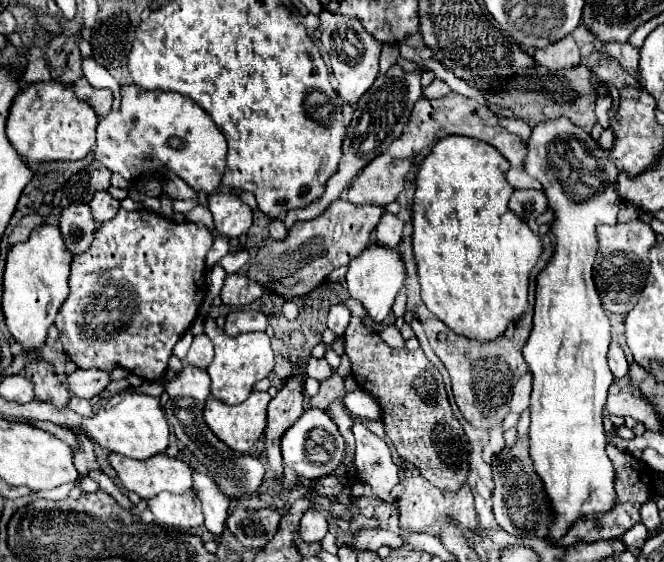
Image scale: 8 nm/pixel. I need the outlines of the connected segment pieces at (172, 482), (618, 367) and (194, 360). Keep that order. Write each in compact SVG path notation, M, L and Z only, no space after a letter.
M110 454L108 460L118 472L122 486L130 492L136 492L140 498L152 498L164 490L180 494L192 488L190 468L178 458L156 454L148 460L134 460Z
M612 342L610 344L610 350L608 350L608 364L610 364L610 370L616 378L622 378L628 374L628 360L624 356L624 350L618 342Z
M202 332L198 336L194 336L194 342L188 350L188 356L184 358L186 364L192 364L192 366L200 366L200 368L208 368L208 364L212 362L214 358L214 348L212 348L212 342L208 340L208 336Z

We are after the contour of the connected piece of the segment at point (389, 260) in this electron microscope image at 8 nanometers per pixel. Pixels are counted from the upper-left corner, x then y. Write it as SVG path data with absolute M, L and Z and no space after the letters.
M368 246L360 256L356 256L348 264L346 284L348 284L350 296L356 298L364 306L368 316L374 322L382 322L390 314L394 298L404 284L404 264L398 258L396 250L388 250L382 246Z

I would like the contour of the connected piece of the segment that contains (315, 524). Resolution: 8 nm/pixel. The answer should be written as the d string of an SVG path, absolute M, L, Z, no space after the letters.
M308 510L304 512L300 520L300 536L304 542L322 542L322 538L328 534L328 522L322 512L318 510Z

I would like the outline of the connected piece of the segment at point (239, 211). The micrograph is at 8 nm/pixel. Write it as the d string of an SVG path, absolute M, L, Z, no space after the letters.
M210 194L208 208L218 234L226 238L240 238L248 234L252 226L252 210L234 194Z

